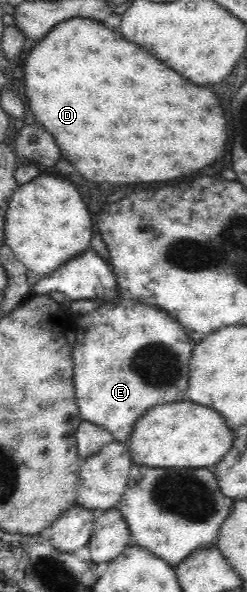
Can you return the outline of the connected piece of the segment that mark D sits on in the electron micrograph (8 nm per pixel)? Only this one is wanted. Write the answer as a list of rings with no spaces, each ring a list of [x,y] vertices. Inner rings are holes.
[[[68,18],[37,41],[24,60],[28,108],[54,136],[60,154],[74,164],[82,178],[116,184],[164,182],[200,170],[220,158],[226,144],[226,122],[214,94],[180,78],[150,52],[120,34],[119,30],[104,27],[91,18]]]

